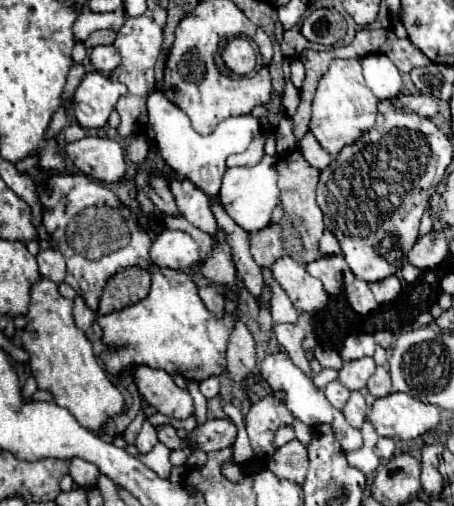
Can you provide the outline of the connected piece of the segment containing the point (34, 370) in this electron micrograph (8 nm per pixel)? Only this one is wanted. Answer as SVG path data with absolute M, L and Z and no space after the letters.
M41 280L31 290L31 304L27 312L27 326L23 332L23 348L29 352L31 374L37 380L39 390L53 394L55 402L77 418L77 422L101 436L103 426L125 412L125 398L119 388L107 378L105 370L99 366L93 346L87 336L73 322L73 300L63 298L57 292L57 284L51 280Z

